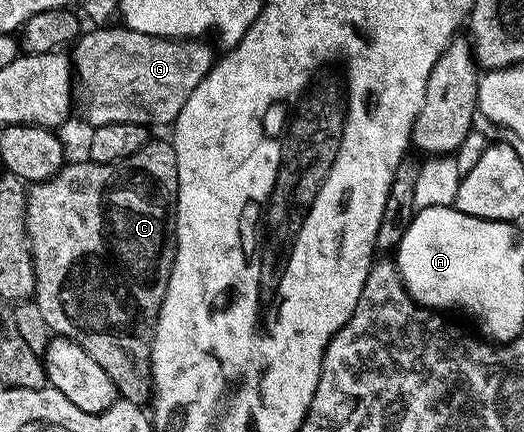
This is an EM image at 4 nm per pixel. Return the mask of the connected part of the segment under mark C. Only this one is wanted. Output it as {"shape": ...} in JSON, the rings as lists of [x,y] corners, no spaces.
{"shape":[[[150,139],[148,144],[131,154],[123,157],[122,160],[116,160],[110,164],[95,164],[92,162],[84,162],[85,164],[66,163],[57,173],[50,176],[47,180],[38,180],[28,189],[25,197],[25,238],[29,242],[29,255],[33,262],[33,296],[35,303],[39,306],[42,318],[49,323],[50,329],[56,333],[62,334],[74,340],[79,346],[83,346],[83,350],[87,350],[91,354],[91,358],[95,358],[95,362],[99,362],[99,366],[103,366],[103,370],[107,370],[107,378],[111,378],[114,388],[117,389],[120,399],[129,400],[133,404],[144,405],[151,396],[151,341],[153,338],[153,321],[156,320],[158,312],[161,310],[161,299],[165,297],[165,287],[169,281],[169,265],[171,263],[171,225],[174,223],[177,214],[177,187],[179,186],[179,170],[177,169],[177,159],[175,158],[175,150],[172,143],[168,139],[157,140]]]}

